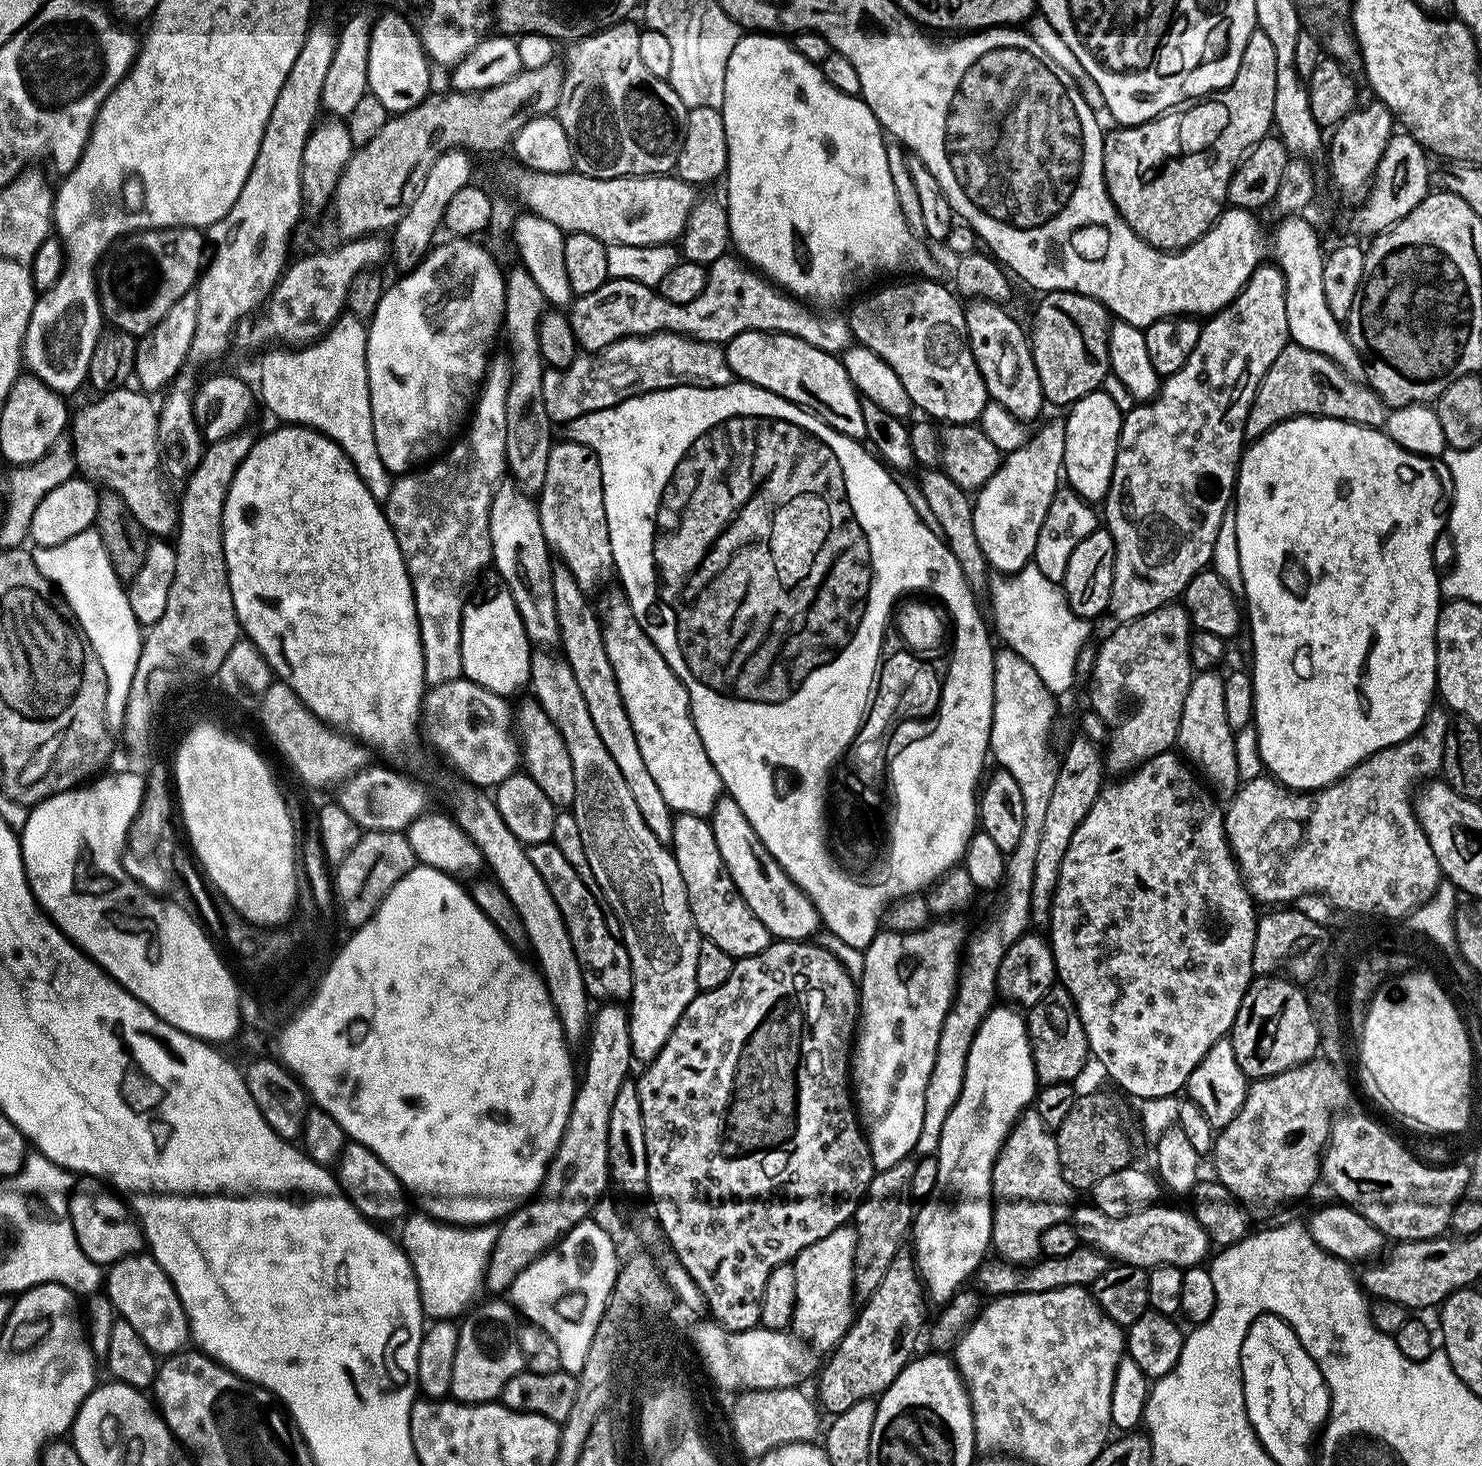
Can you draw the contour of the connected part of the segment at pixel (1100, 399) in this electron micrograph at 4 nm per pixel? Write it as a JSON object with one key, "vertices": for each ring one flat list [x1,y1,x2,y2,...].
{"vertices":[[1102,390,1086,394,1067,409,1064,420,1066,430,1066,454,1064,455,1063,479,1082,499,1089,502,1103,501,1112,485,1114,462,1118,454,1120,421,1122,414]]}

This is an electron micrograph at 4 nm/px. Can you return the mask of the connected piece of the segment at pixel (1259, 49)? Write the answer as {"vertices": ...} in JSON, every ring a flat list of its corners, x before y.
{"vertices":[[1259,30,1254,31,1250,34,1250,42,1246,42,1246,50,1242,50,1242,62,1238,66,1238,74,1229,88,1213,92,1211,96,1201,99,1191,106,1184,106,1179,110,1165,112,1164,115,1156,116,1152,120,1147,120,1141,124,1113,127,1113,132,1109,131,1105,135,1104,181,1108,187,1110,198,1118,210,1118,214,1128,223,1130,230,1134,230,1134,234,1138,234,1138,238,1142,238,1147,244,1163,252,1181,252,1183,248,1189,248,1191,244,1198,242,1198,238,1202,238,1202,234,1206,234,1206,230,1210,230,1214,226,1214,222,1224,212,1228,204,1228,187,1230,186,1230,178,1234,174,1234,170,1238,167,1241,160,1252,151,1252,147,1269,135,1270,129,1273,127,1275,69,1274,45,1270,42,1270,38,1266,38,1266,34,1262,34]]}

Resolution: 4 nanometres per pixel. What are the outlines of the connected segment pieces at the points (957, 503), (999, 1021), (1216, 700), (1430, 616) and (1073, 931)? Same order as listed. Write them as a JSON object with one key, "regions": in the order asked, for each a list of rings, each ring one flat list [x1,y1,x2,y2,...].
{"regions":[[[932,466,921,472,924,473,920,476,918,491,930,505,930,510,940,527,939,535,954,554,958,566,962,566,962,574,972,588,973,596,987,597,990,592,990,569,988,559,982,554,982,546,978,546,978,537,974,534,973,497,964,492,962,486,958,486,958,482,951,480,939,467]],[[993,1006,970,1042,970,1054,966,1054,966,1074,962,1082,962,1094,954,1102,954,1110,942,1126,942,1138,934,1153,938,1162,938,1182,934,1190,919,1205,912,1222,910,1248,914,1253,916,1271,924,1285,927,1299,943,1306,955,1292,959,1292,975,1277,976,1269,984,1263,992,1242,992,1170,1000,1156,1009,1133,1016,1121,1033,1107,1038,1091,1034,1070,1032,1047,1028,1037,1028,1021,1023,1011,1012,1006]],[[1216,670,1196,672,1193,675,1190,690,1186,690,1186,702,1182,706,1182,718,1176,739,1179,751,1187,757,1191,767,1207,781,1211,791,1221,797,1224,795,1224,798,1231,798,1240,787,1242,778,1238,774,1236,761,1236,738,1230,722,1226,722,1226,694,1222,691,1223,685,1224,676]],[[1295,416,1293,420,1287,420,1278,426,1274,426,1274,430,1262,434,1257,440,1251,441,1245,447,1240,458,1240,471,1236,478,1234,507,1236,509,1236,533,1238,534,1238,558,1242,562,1242,578,1244,579,1242,600,1246,605,1246,628,1247,631,1248,628,1252,631,1252,668,1250,667,1250,675,1254,686,1254,727,1258,738,1258,750,1260,751,1260,763,1263,771,1271,776,1273,780,1283,784,1285,788,1303,793,1315,792,1318,788,1325,788,1326,785,1342,779,1350,769,1361,764,1366,757,1410,738,1422,726,1428,709,1433,707,1434,697,1438,692,1436,686,1436,623,1438,622,1442,599,1439,590,1441,577,1438,575,1432,551,1434,550,1435,540,1440,533,1445,531,1451,504,1452,480,1450,470,1444,465,1444,461,1440,458,1419,456,1402,446,1398,446,1398,442,1394,442,1388,437,1387,432,1379,428,1368,428,1364,424,1351,424,1345,420,1335,420,1325,416]],[[1169,750,1144,761,1121,780,1124,780,1121,784,1105,783,1094,806,1090,806,1086,818,1082,818,1082,826,1078,826,1078,830,1074,830,1074,838,1070,838,1070,846,1066,850,1066,858,1062,858,1058,886,1052,899,1050,943,1056,963,1056,975,1059,983,1074,998,1080,1021,1086,1030,1089,1053,1122,1091,1137,1096,1136,1100,1141,1102,1176,1096,1179,1088,1181,1091,1187,1085,1194,1066,1202,1062,1206,1050,1210,1050,1214,1042,1225,1039,1231,1033,1238,1006,1242,1006,1242,998,1254,979,1252,955,1258,908,1244,884,1240,867,1236,865,1236,857,1233,856,1232,847,1224,833,1224,808,1216,805,1217,797,1201,783,1197,773,1175,751]]]}

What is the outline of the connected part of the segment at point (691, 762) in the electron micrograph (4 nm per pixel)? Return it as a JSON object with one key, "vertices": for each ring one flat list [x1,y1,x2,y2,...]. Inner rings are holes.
{"vertices":[[617,594,602,612,602,627,606,658,610,658,610,666,614,668,614,678,650,778,662,790,662,798,666,798,673,813,711,817,722,795,720,775,706,754,706,746,702,746,702,738,698,738,684,683,670,670,666,658,662,658,642,626,638,626,623,595]]}

